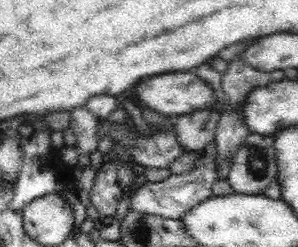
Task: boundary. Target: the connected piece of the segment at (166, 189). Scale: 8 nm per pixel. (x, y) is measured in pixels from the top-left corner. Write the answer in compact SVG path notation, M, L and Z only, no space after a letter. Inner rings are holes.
M215 143L205 146L189 173L171 175L159 183L145 183L141 189L133 191L131 193L131 207L135 212L179 220L179 217L183 216L189 209L213 195L212 185L219 179L218 166L216 165L217 157Z

